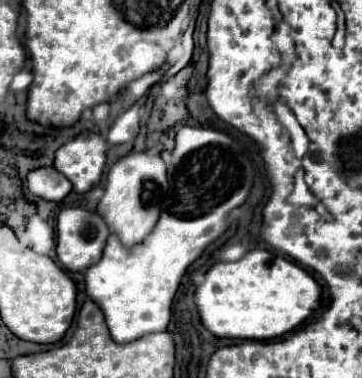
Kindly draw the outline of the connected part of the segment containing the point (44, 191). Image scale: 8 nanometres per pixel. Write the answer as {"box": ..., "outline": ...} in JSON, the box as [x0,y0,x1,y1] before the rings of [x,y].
{"box":[28,167,72,203],"outline":[[[42,167],[42,169],[34,169],[28,173],[28,191],[36,197],[42,197],[46,201],[54,201],[60,203],[70,191],[72,185],[70,181],[58,173],[54,167]]]}

